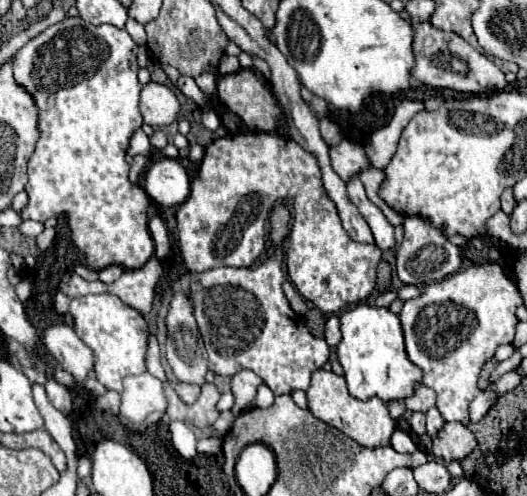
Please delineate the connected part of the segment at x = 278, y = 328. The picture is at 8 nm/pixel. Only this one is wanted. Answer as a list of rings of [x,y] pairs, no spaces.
[[[285,201],[277,203],[269,217],[269,251],[257,265],[241,269],[217,267],[205,273],[191,275],[191,301],[195,307],[193,315],[197,319],[205,349],[209,353],[209,369],[225,377],[233,377],[237,371],[249,369],[261,375],[261,379],[265,379],[267,387],[275,395],[291,395],[297,389],[307,391],[313,371],[321,369],[329,359],[329,345],[325,343],[325,339],[317,339],[309,333],[305,321],[299,315],[295,315],[295,311],[289,307],[289,301],[281,287],[287,279],[283,269],[283,243],[289,235],[289,223],[289,205]]]

